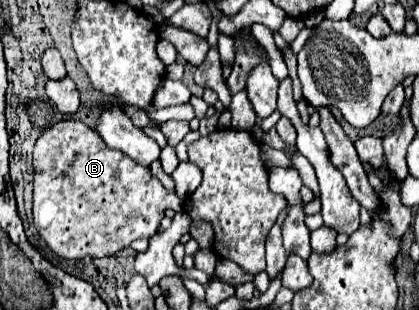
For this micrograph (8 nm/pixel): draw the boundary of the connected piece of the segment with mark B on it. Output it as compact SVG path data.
M68 119L46 129L34 147L34 227L48 247L64 259L82 257L108 257L128 247L136 239L150 239L164 217L166 209L183 211L183 201L175 191L168 191L150 173L148 167L140 167L128 159L122 151L110 149L100 135L80 121Z

